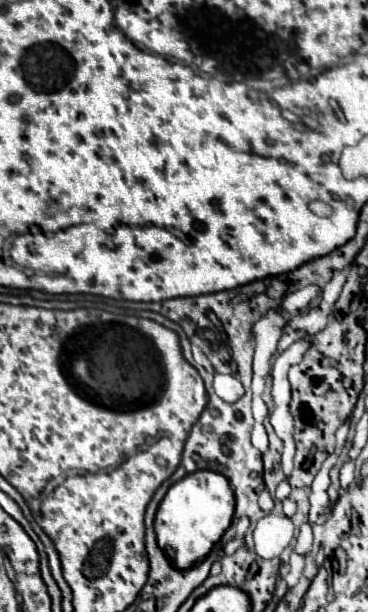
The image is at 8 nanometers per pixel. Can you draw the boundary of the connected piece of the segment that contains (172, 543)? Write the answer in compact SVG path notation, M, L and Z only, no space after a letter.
M199 470L175 482L165 494L155 516L155 536L159 548L165 550L177 570L189 570L203 562L209 552L221 542L225 530L231 526L235 512L235 498L225 476Z

